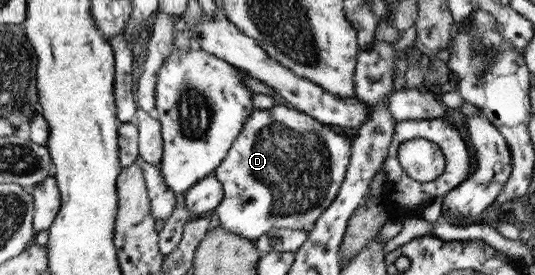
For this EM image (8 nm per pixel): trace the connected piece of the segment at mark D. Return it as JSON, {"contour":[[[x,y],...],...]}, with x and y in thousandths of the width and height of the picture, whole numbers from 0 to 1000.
{"contour":[[[529,371],[503,400],[473,400],[460,440],[419,585],[398,633],[419,691],[417,731],[402,771],[411,825],[477,876],[512,829],[581,844],[591,800],[630,716],[649,633],[658,516],[581,422],[536,393]]]}

